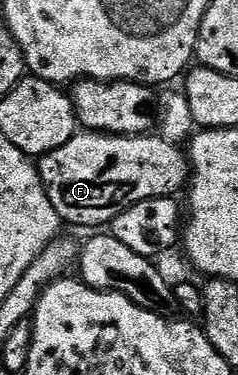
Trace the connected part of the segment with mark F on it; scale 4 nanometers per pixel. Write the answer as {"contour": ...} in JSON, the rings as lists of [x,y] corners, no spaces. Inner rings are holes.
{"contour":[[[79,131],[64,147],[46,154],[37,162],[36,168],[42,176],[42,186],[46,189],[52,207],[70,225],[109,226],[128,207],[153,197],[174,197],[187,188],[190,180],[190,162],[187,154],[177,144],[166,142],[159,135],[135,135],[123,137],[113,133]]]}

